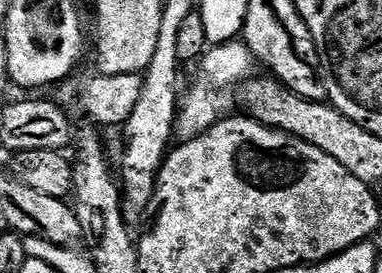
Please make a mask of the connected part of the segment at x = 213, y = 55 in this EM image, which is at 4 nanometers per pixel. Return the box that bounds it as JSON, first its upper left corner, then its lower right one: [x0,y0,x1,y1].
[177,40,255,140]

